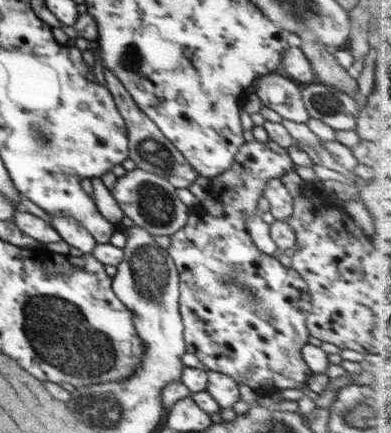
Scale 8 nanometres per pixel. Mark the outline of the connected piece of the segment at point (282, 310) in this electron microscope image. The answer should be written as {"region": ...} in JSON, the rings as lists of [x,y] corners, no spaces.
{"region":[[[256,139],[252,142],[245,141],[237,151],[233,164],[229,171],[225,171],[219,176],[209,179],[207,187],[211,198],[214,198],[219,204],[222,204],[223,216],[217,218],[188,218],[187,224],[180,228],[175,234],[170,236],[170,246],[166,249],[170,258],[174,261],[175,270],[179,275],[180,286],[180,313],[184,324],[184,339],[189,345],[187,352],[193,352],[199,357],[199,360],[208,368],[208,371],[220,372],[230,376],[238,383],[245,383],[251,388],[259,389],[261,387],[273,387],[275,389],[298,388],[303,389],[307,379],[313,374],[312,370],[307,366],[307,363],[302,357],[302,348],[309,342],[309,329],[306,325],[309,309],[312,304],[309,302],[309,289],[303,277],[293,268],[285,268],[279,260],[271,255],[267,255],[255,246],[249,233],[247,233],[246,216],[250,214],[260,213],[257,210],[257,201],[262,197],[266,182],[270,178],[280,179],[286,172],[295,171],[297,166],[289,157],[286,148],[279,146],[276,142],[269,140],[268,142],[259,142]]]}

